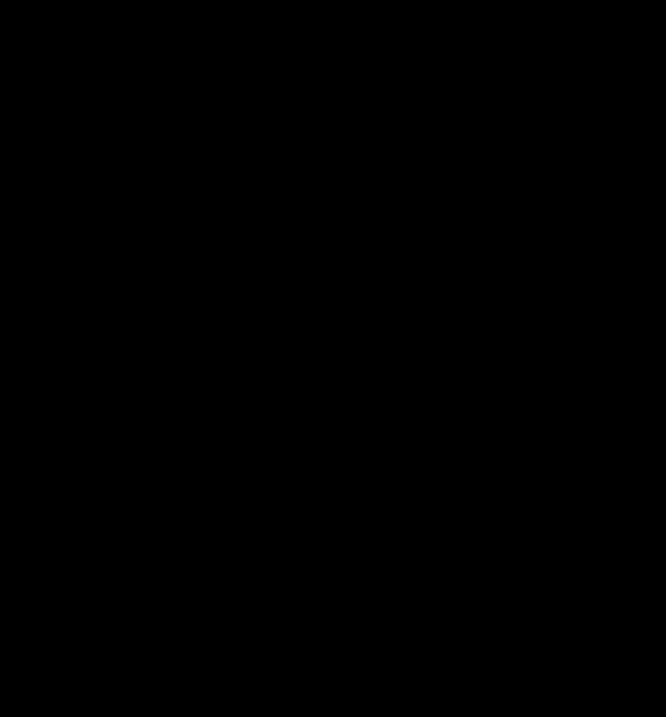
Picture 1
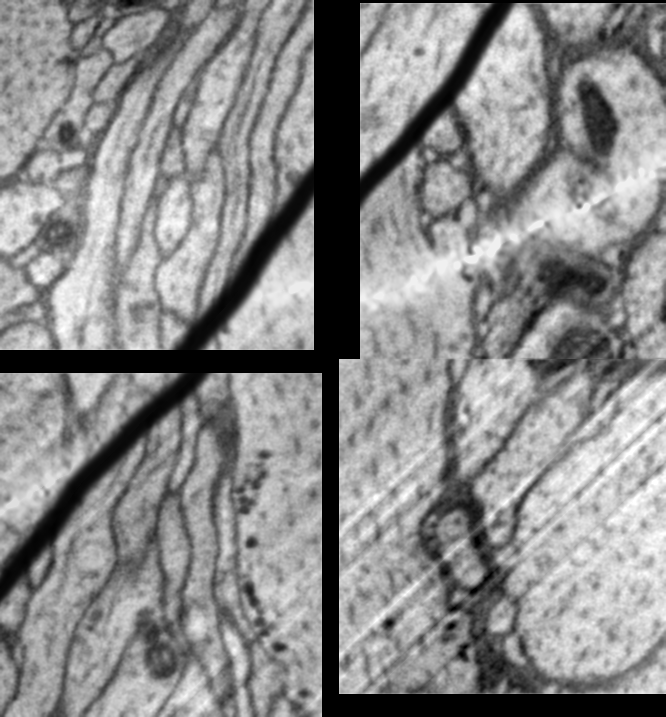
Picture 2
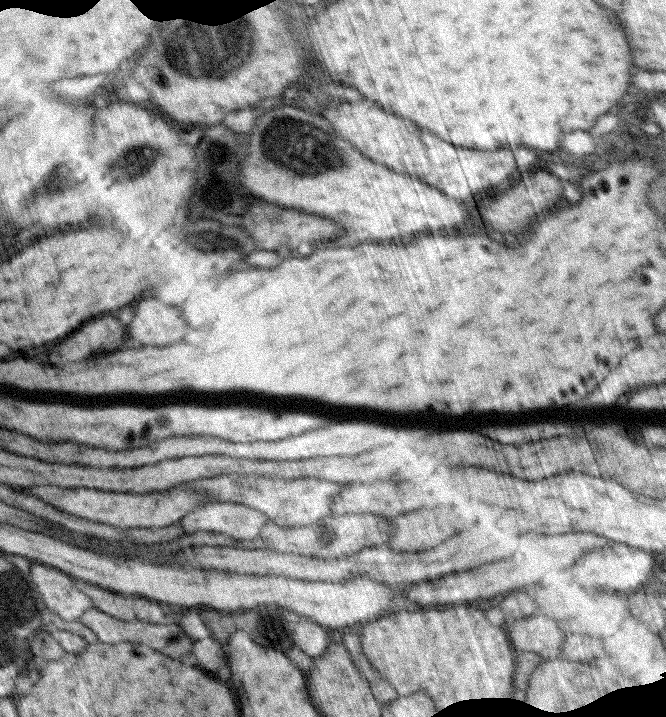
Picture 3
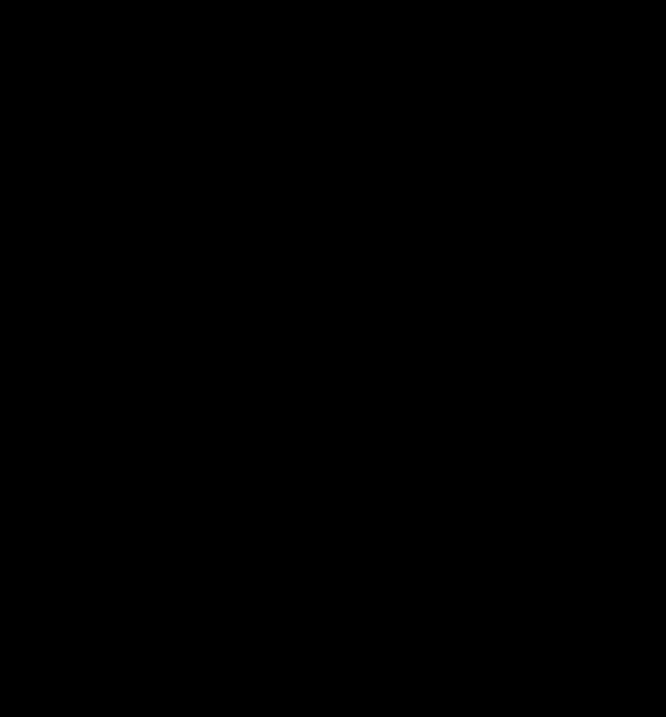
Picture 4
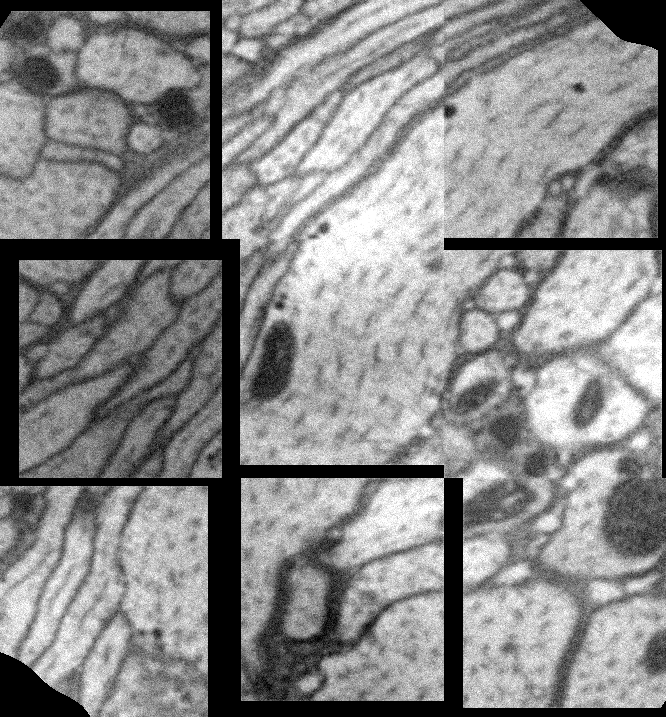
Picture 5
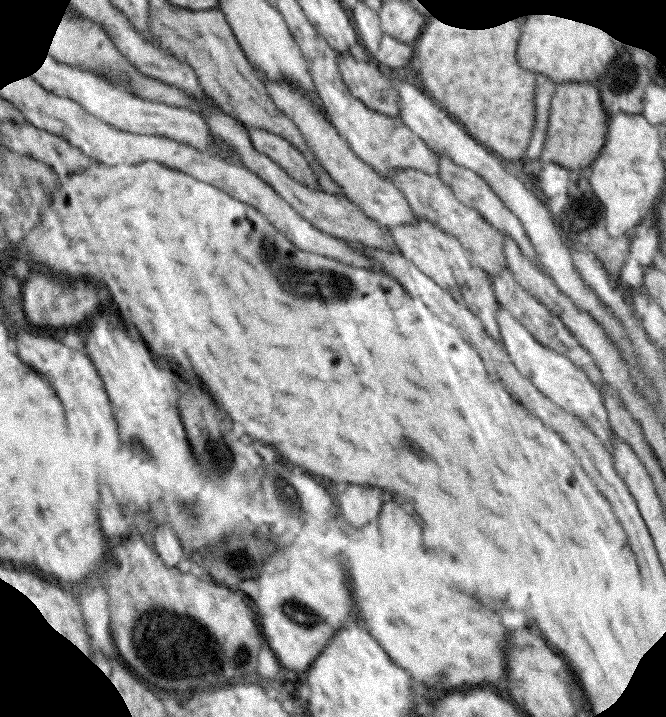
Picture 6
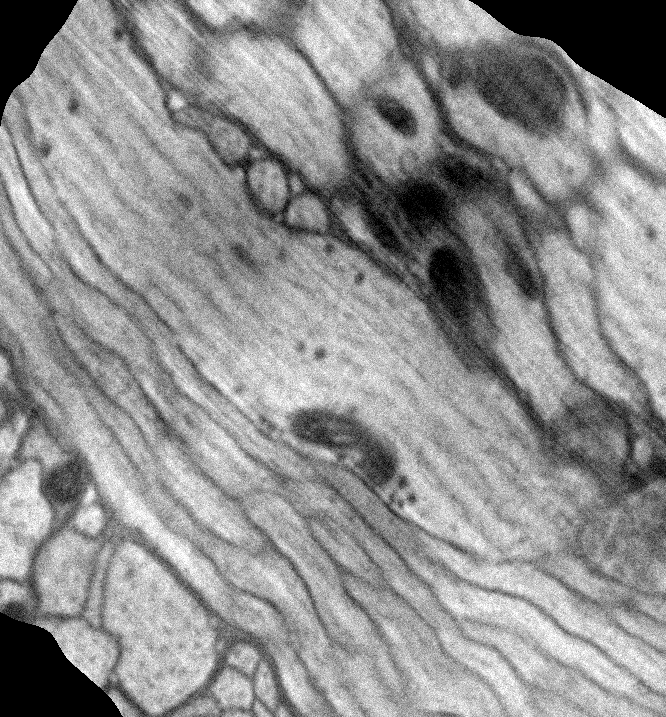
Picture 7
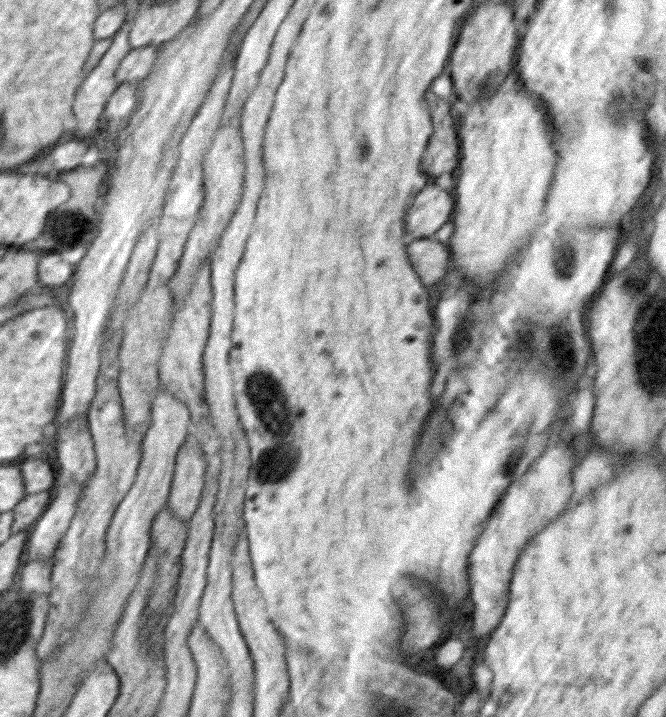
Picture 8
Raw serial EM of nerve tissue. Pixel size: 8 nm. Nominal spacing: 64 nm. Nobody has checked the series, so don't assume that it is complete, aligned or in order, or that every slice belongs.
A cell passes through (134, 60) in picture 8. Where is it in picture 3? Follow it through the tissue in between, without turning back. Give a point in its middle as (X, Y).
(104, 599)

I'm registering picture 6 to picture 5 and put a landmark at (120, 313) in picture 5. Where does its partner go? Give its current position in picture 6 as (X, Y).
(389, 124)

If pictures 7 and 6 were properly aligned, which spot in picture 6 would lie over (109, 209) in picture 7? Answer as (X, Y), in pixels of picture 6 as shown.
(556, 491)

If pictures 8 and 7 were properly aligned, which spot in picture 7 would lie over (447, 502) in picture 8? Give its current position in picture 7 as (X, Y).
(524, 360)

